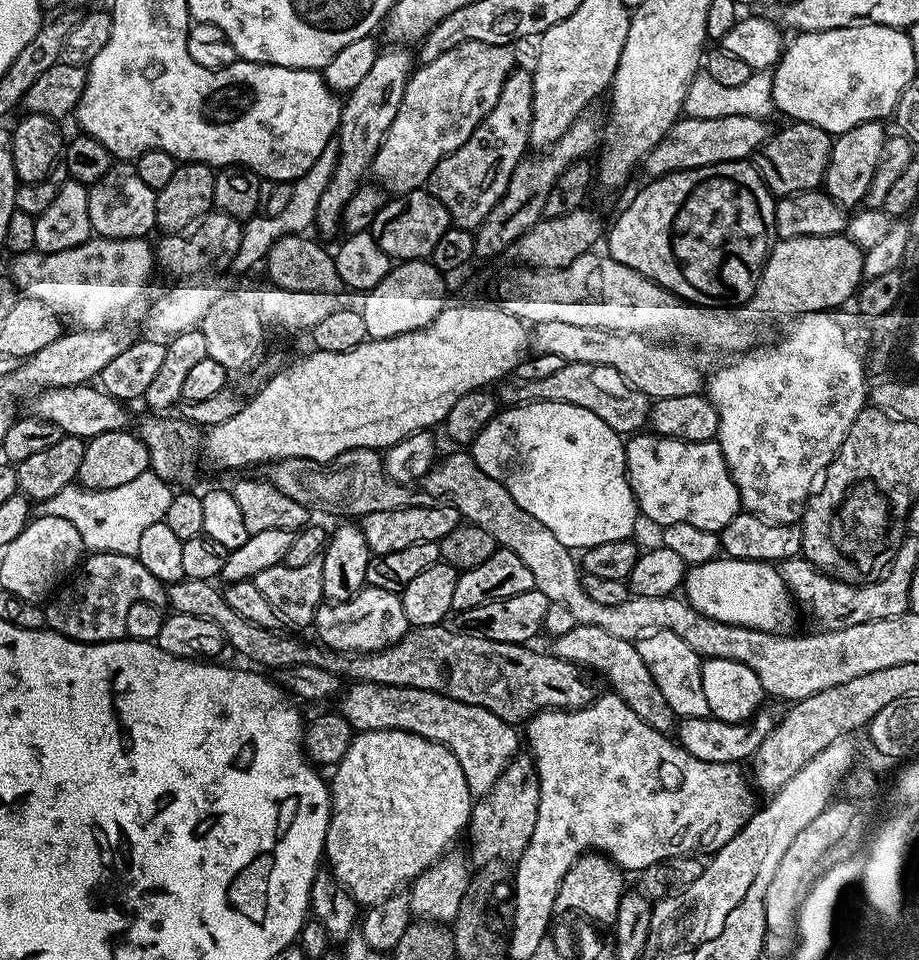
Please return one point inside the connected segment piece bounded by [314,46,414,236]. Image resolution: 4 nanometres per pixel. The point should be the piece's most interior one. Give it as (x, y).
(366, 112)

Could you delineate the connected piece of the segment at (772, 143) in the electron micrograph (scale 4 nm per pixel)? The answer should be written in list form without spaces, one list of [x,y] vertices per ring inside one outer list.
[[[788,122],[785,125],[782,132],[773,131],[764,141],[764,147],[754,156],[756,169],[769,192],[776,198],[819,189],[830,162],[834,141],[829,132],[813,124]]]

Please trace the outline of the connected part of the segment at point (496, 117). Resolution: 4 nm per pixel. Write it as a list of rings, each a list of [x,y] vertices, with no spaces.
[[[514,70],[508,75],[502,92],[498,94],[498,102],[494,102],[490,114],[482,118],[474,134],[470,134],[458,150],[442,158],[428,175],[427,191],[446,206],[448,219],[455,227],[469,230],[480,227],[486,214],[490,214],[502,198],[514,170],[529,151],[534,88],[531,71],[520,71]]]

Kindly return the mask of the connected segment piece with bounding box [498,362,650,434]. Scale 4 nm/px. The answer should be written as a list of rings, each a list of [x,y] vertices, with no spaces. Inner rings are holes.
[[[586,362],[565,363],[562,370],[550,374],[550,378],[537,380],[521,380],[519,383],[501,383],[498,396],[505,405],[533,404],[534,402],[566,402],[570,406],[582,406],[582,410],[591,410],[610,426],[610,430],[621,434],[636,434],[640,427],[648,424],[648,409],[650,398],[645,392],[640,392],[618,374],[610,366],[594,366]]]

